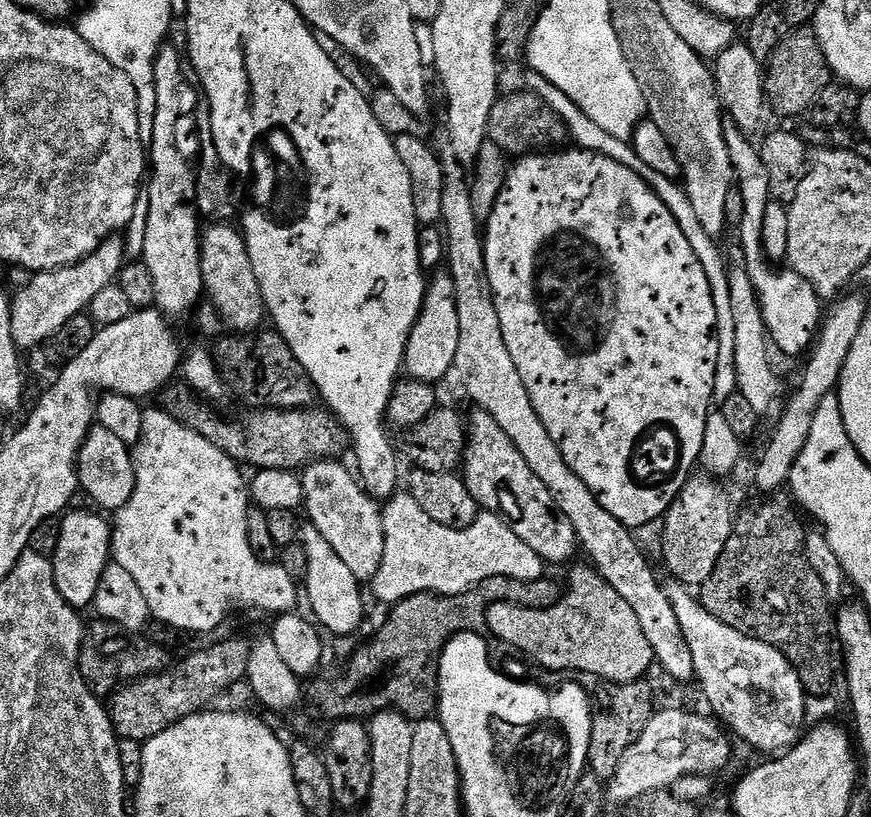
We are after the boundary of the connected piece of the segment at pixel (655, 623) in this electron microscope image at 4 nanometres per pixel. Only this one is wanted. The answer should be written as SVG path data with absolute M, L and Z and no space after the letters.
M450 146L439 149L440 166L444 175L442 190L442 228L448 231L448 268L458 302L458 358L454 369L460 375L460 384L468 391L470 399L476 403L479 411L490 414L498 426L506 433L506 438L518 446L518 454L526 458L530 470L542 481L542 486L550 490L550 498L554 498L556 508L570 518L570 526L574 526L579 547L588 551L591 567L595 568L622 598L634 610L638 622L642 625L642 634L646 634L646 642L650 642L650 650L655 663L660 664L676 680L692 680L694 670L694 654L690 654L690 646L682 634L682 626L678 626L678 614L674 614L674 606L670 606L670 598L666 598L664 584L656 577L654 569L648 565L642 549L636 545L633 533L606 510L598 502L598 498L566 466L566 458L562 458L562 450L554 446L554 438L546 434L546 426L542 426L542 418L538 418L538 410L530 402L530 394L526 394L526 386L514 366L514 358L510 358L510 350L506 350L506 338L502 338L502 322L498 322L498 310L494 306L494 294L490 290L490 282L486 274L486 258L484 257L484 241L482 228L474 214L472 186L465 165L458 162L454 150Z

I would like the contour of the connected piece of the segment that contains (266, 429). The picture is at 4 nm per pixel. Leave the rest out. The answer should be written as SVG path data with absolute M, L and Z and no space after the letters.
M180 386L177 392L163 393L163 411L169 412L178 422L190 430L202 434L218 450L226 453L241 466L249 464L252 470L274 470L275 468L300 470L318 461L343 457L349 447L348 429L343 427L331 412L320 406L311 408L262 408L253 411L244 428L235 428L228 420L215 416L209 405L197 396L191 388Z

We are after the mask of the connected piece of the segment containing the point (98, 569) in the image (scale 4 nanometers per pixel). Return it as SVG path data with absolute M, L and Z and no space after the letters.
M69 511L60 520L62 538L58 538L58 550L50 557L58 594L62 594L62 598L66 598L66 602L70 602L70 606L77 610L84 610L84 607L87 609L91 605L98 590L98 582L112 554L112 529L109 521L104 521L105 517L99 511L91 511Z

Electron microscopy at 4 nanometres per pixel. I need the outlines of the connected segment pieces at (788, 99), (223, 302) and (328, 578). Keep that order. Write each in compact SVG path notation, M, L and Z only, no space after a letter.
M805 26L792 32L772 52L771 60L766 64L764 90L766 100L784 116L796 116L819 101L820 91L833 79L828 69L826 54L822 54L822 46L818 42L815 31Z
M212 224L203 229L200 238L200 261L202 262L202 278L204 279L204 290L211 307L220 313L221 321L228 324L233 333L248 334L259 329L263 320L266 320L266 309L262 290L258 286L258 278L254 278L254 266L250 266L250 254L239 227L231 228L228 224Z
M311 522L301 527L299 543L303 544L306 558L310 561L306 587L308 587L308 604L313 612L311 615L315 617L319 627L325 633L333 632L336 636L350 635L364 620L364 596L360 593L361 581L357 580L356 575L351 572L350 566L346 566L346 562L338 558L334 546L330 546L330 542L326 542L326 538L318 534L318 530Z

